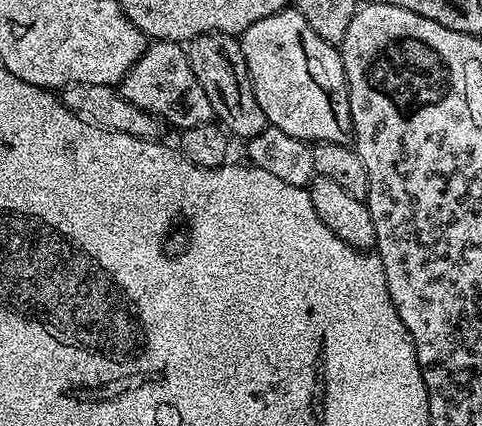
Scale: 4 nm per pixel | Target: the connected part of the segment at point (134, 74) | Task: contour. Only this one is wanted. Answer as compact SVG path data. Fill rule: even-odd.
M175 40L146 43L143 55L122 78L119 91L127 102L139 106L139 110L147 110L166 125L174 124L177 130L207 124L214 119L211 98L207 98L207 90L203 90L199 78L195 78L195 70L191 70L189 53Z

